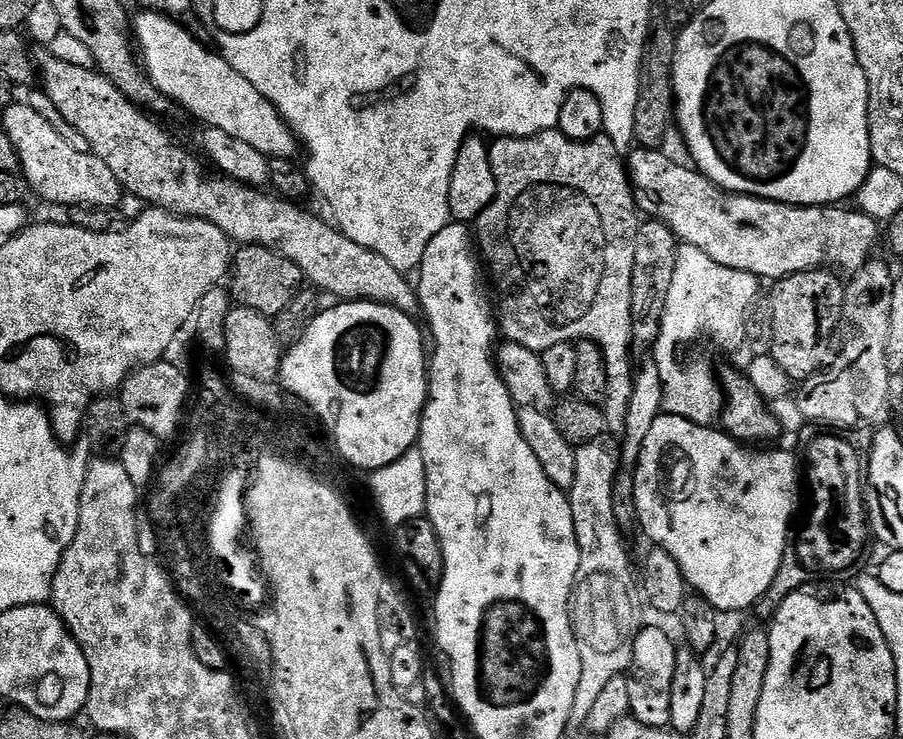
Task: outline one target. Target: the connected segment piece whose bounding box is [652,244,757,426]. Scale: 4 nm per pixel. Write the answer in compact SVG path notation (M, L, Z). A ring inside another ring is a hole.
M689 244L681 245L666 298L666 310L660 323L660 334L652 347L652 359L658 366L663 384L662 410L667 415L706 426L713 425L719 419L725 396L718 378L704 362L692 362L681 368L676 356L680 346L698 338L711 338L716 347L726 352L741 349L745 345L744 300L757 299L752 294L752 281L755 279L757 277L754 275L737 274L732 268L714 262Z

